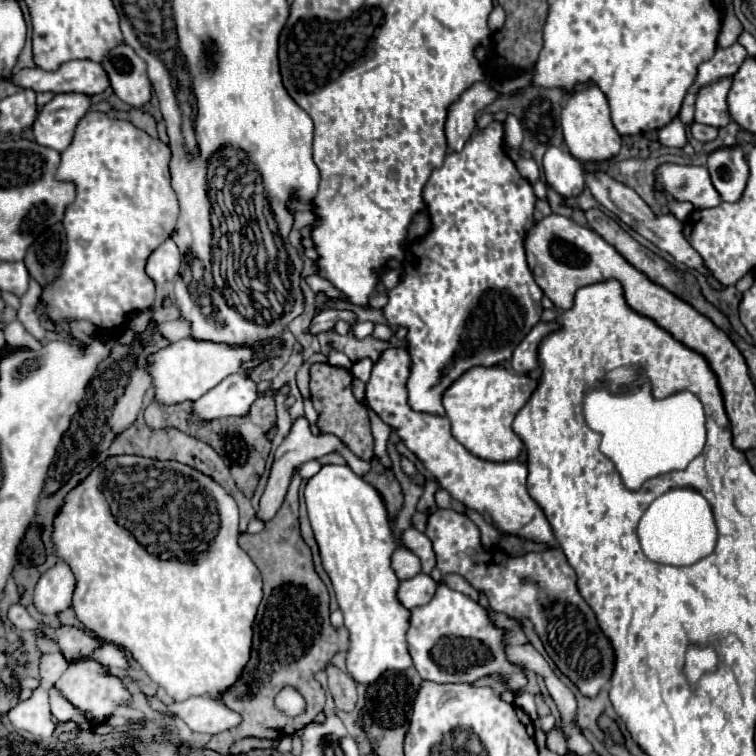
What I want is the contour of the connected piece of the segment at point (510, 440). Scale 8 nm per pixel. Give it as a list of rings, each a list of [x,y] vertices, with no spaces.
[[[504,366],[470,368],[444,392],[442,398],[446,416],[452,422],[454,438],[478,458],[492,462],[516,460],[524,444],[522,438],[512,430],[512,422],[536,386],[536,380],[530,376],[510,372]]]

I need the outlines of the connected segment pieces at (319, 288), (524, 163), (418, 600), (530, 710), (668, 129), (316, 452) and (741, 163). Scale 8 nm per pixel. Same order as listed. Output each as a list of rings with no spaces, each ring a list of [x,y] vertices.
[[[306,276],[304,280],[308,282],[308,286],[310,286],[314,292],[324,292],[324,294],[330,296],[330,298],[340,298],[340,296],[342,296],[328,280],[322,280],[320,276]]]
[[[521,157],[517,162],[515,162],[515,165],[520,174],[530,183],[533,184],[540,179],[539,167],[534,159]]]
[[[418,574],[410,580],[402,580],[398,586],[398,600],[402,600],[404,608],[416,608],[426,604],[434,592],[436,592],[436,582],[428,574]]]
[[[518,694],[516,700],[514,700],[514,704],[516,704],[518,708],[522,708],[532,720],[538,718],[538,714],[536,714],[536,704],[532,702],[532,696],[530,696],[530,694]]]
[[[676,116],[670,124],[666,124],[660,132],[658,138],[664,146],[674,146],[674,148],[682,148],[686,144],[686,126],[682,124],[682,120]]]
[[[298,418],[294,424],[292,424],[292,430],[288,434],[288,438],[278,446],[276,454],[274,454],[274,464],[272,464],[272,470],[270,470],[270,476],[268,476],[268,484],[266,484],[266,490],[260,498],[260,508],[256,512],[256,518],[260,518],[262,522],[270,522],[274,518],[274,514],[278,512],[278,508],[282,506],[284,502],[284,496],[286,496],[286,490],[288,490],[288,484],[292,480],[292,468],[304,464],[306,460],[318,459],[328,452],[340,452],[344,456],[344,460],[362,460],[362,458],[356,458],[349,448],[346,448],[342,444],[342,440],[333,434],[314,436],[310,432],[310,426],[308,426],[308,420],[306,418]]]
[[[724,146],[708,154],[706,168],[712,184],[724,202],[738,202],[748,180],[746,150],[742,146]]]

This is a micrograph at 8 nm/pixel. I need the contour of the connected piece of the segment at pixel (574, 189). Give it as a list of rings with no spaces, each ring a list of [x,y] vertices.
[[[548,148],[544,154],[544,176],[548,186],[564,198],[578,196],[586,186],[580,160],[576,160],[566,148]]]

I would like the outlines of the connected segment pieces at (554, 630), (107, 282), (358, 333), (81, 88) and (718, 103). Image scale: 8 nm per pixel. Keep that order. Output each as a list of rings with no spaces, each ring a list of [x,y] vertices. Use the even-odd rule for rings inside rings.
[[[438,508],[436,512],[430,514],[426,536],[434,544],[436,566],[440,568],[442,576],[460,574],[466,578],[466,582],[470,582],[470,586],[474,586],[478,592],[486,594],[492,610],[504,612],[516,620],[528,618],[534,624],[534,630],[544,644],[544,650],[554,660],[554,664],[560,668],[560,672],[566,674],[584,696],[596,696],[600,692],[600,688],[612,676],[614,652],[612,652],[608,638],[600,630],[592,608],[580,596],[580,592],[576,588],[576,572],[568,564],[562,548],[528,552],[526,556],[518,556],[518,558],[508,556],[506,552],[496,550],[496,548],[486,550],[486,548],[482,548],[482,542],[480,542],[480,530],[470,518],[466,518],[464,514],[458,514],[456,510],[442,510],[442,508]]]
[[[88,112],[76,126],[76,134],[74,134],[74,140],[72,144],[62,152],[62,162],[58,166],[58,172],[56,172],[56,178],[58,180],[72,180],[76,184],[76,200],[74,204],[68,208],[66,216],[64,216],[64,230],[66,230],[66,238],[68,238],[68,254],[66,254],[66,262],[62,266],[62,272],[58,276],[58,280],[50,286],[50,288],[44,288],[42,290],[42,300],[48,308],[48,314],[54,318],[54,320],[60,320],[60,318],[86,318],[86,320],[92,320],[98,328],[104,328],[104,330],[118,330],[120,326],[124,326],[132,312],[136,310],[146,310],[152,302],[154,302],[154,282],[146,276],[144,272],[144,264],[146,264],[146,258],[166,240],[172,236],[174,228],[176,228],[176,218],[178,218],[178,202],[176,202],[176,196],[174,196],[174,190],[170,186],[170,172],[168,172],[168,162],[170,162],[170,148],[166,144],[162,144],[158,138],[150,138],[146,132],[134,128],[130,122],[124,122],[124,120],[112,120],[108,118],[104,112]]]
[[[356,322],[356,324],[352,326],[352,334],[354,334],[358,340],[370,336],[372,330],[374,330],[374,324],[372,324],[372,322]]]
[[[72,60],[62,64],[56,72],[46,72],[42,68],[22,70],[10,78],[22,88],[32,88],[34,92],[82,92],[88,96],[102,94],[110,88],[106,80],[106,70],[102,64],[92,60]]]
[[[726,77],[710,84],[710,88],[702,88],[702,92],[698,92],[696,118],[694,118],[696,122],[708,124],[714,128],[726,126],[730,122],[726,96],[728,96],[732,81],[732,77]]]

